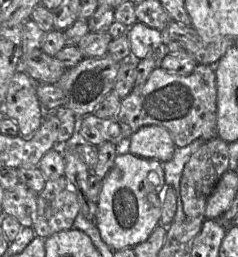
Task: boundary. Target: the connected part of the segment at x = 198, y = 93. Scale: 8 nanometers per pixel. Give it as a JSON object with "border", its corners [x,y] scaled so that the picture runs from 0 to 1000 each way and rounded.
{"border":[[[832,249],[794,292],[727,288],[668,257],[634,280],[605,331],[567,335],[555,358],[508,389],[483,463],[529,541],[542,541],[592,494],[626,486],[697,498],[739,572],[777,572],[828,541],[870,553],[916,533],[912,335],[899,257]]]}

